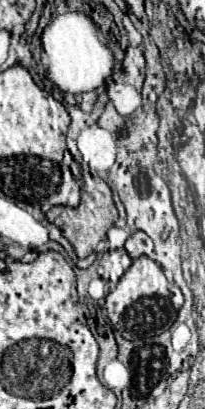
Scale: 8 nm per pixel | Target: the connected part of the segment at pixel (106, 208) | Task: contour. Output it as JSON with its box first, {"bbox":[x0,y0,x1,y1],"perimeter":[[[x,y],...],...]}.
{"bbox":[47,176,117,258],"perimeter":[[[83,176],[79,180],[81,188],[83,188],[83,198],[81,198],[81,206],[75,208],[67,208],[67,206],[53,206],[47,214],[47,220],[53,222],[55,226],[61,228],[61,232],[65,234],[65,238],[73,244],[75,254],[79,258],[87,258],[91,252],[95,252],[97,244],[101,240],[105,240],[107,230],[117,222],[117,208],[113,204],[111,198],[111,190],[109,186],[101,180],[101,178],[91,178],[91,176]]]}

